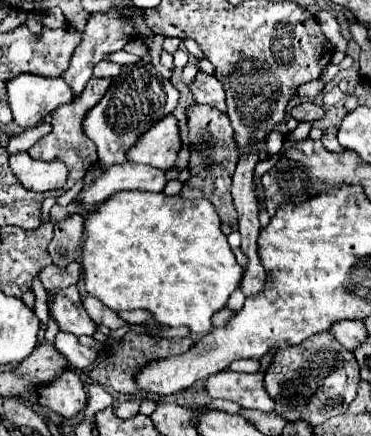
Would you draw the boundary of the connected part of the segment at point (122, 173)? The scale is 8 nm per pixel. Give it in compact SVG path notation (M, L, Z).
M125 161L123 165L115 165L111 169L105 169L103 175L87 189L79 193L79 199L87 209L93 209L95 203L105 201L111 197L111 193L117 191L163 191L167 185L165 171L155 169L151 165L139 165Z

